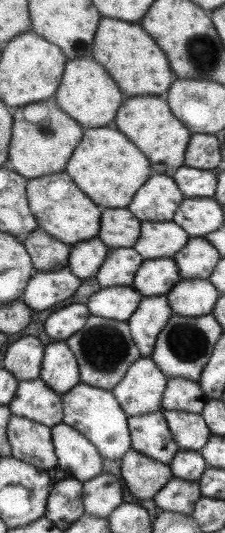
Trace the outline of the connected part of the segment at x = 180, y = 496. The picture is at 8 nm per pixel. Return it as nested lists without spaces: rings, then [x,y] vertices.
[[[172,477],[153,495],[152,499],[156,509],[191,515],[195,501],[199,497],[197,482]]]

